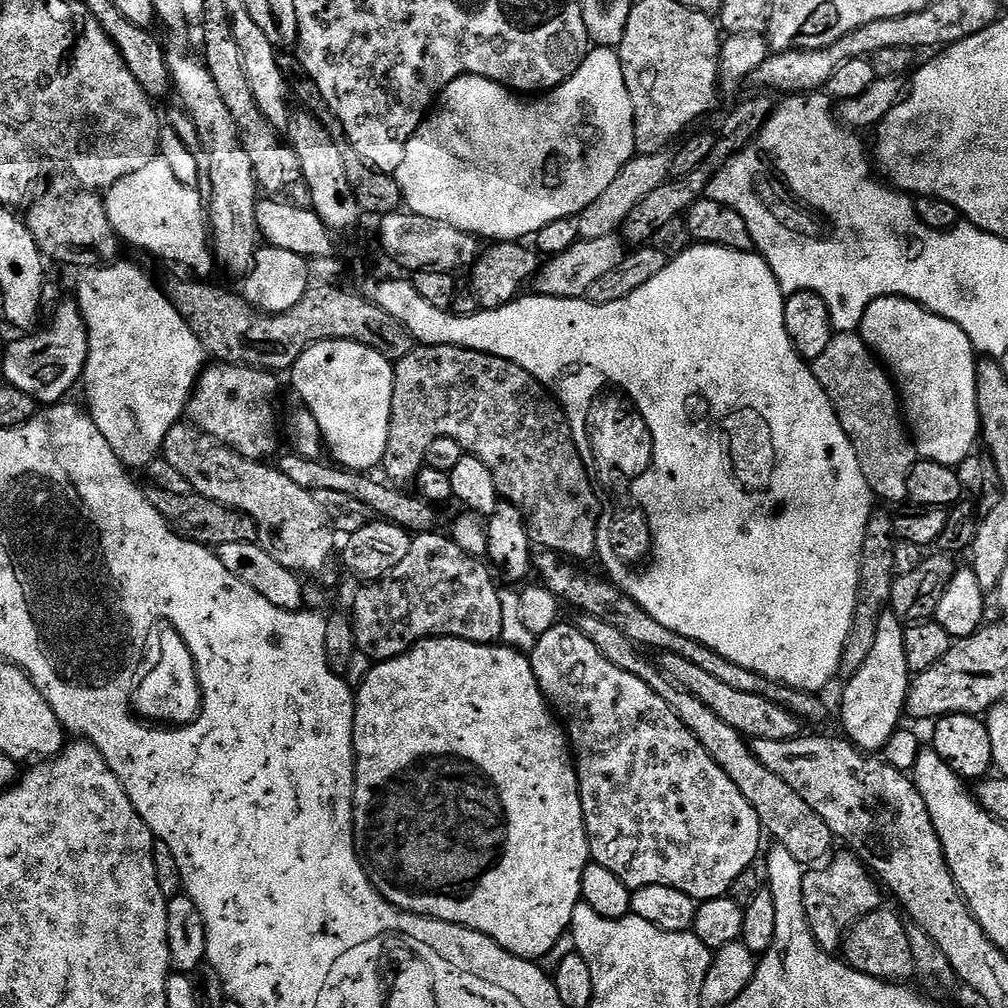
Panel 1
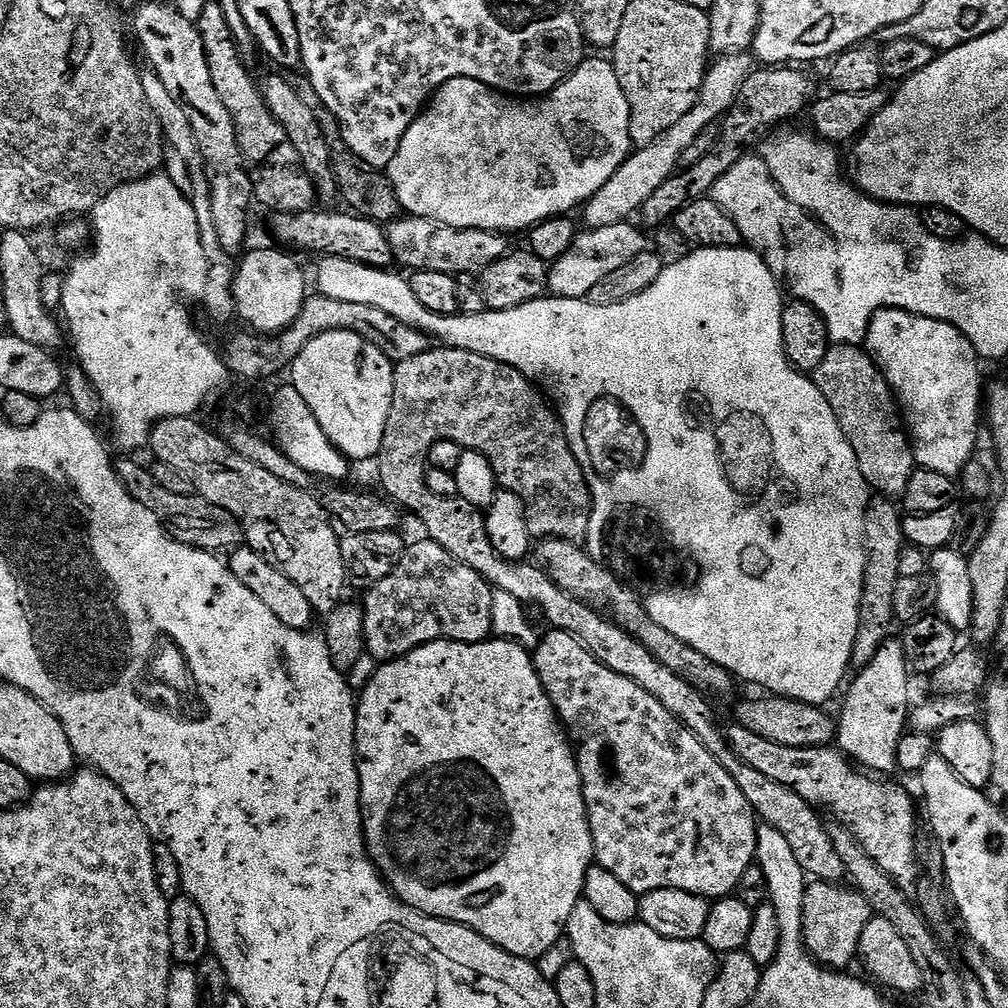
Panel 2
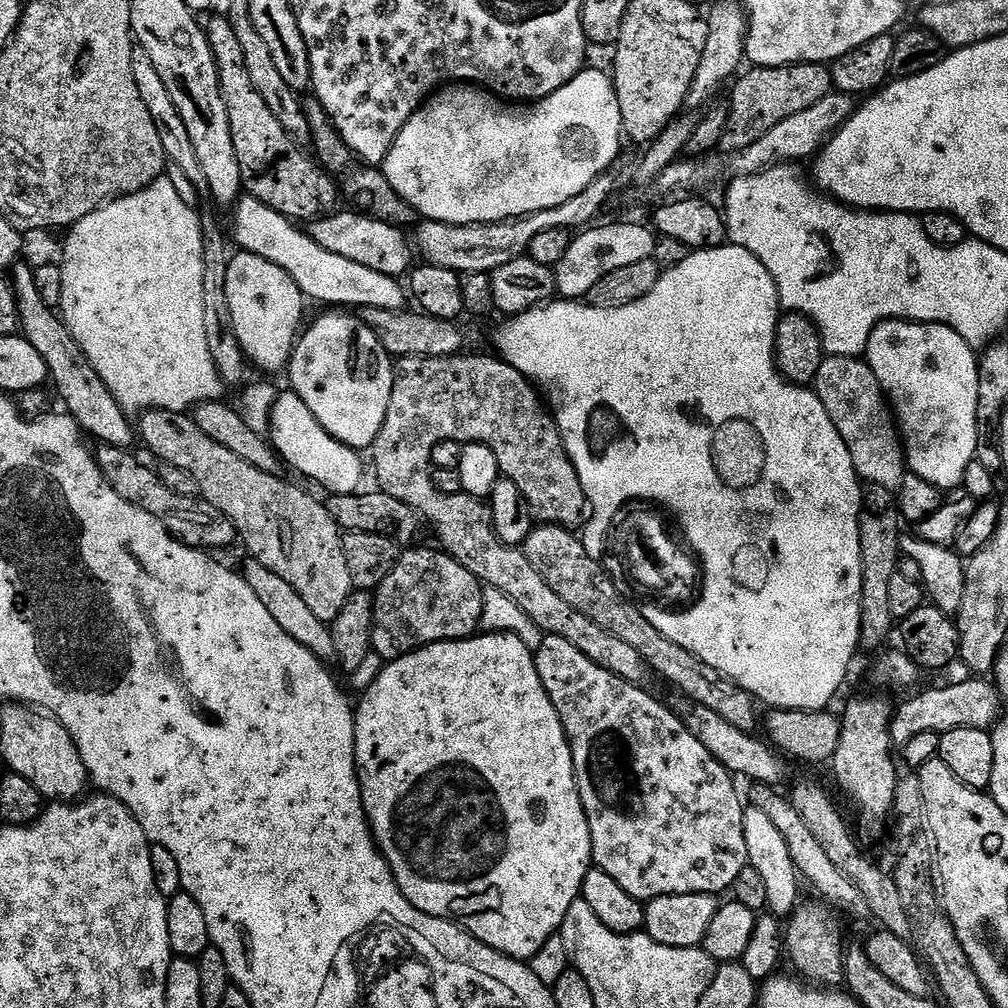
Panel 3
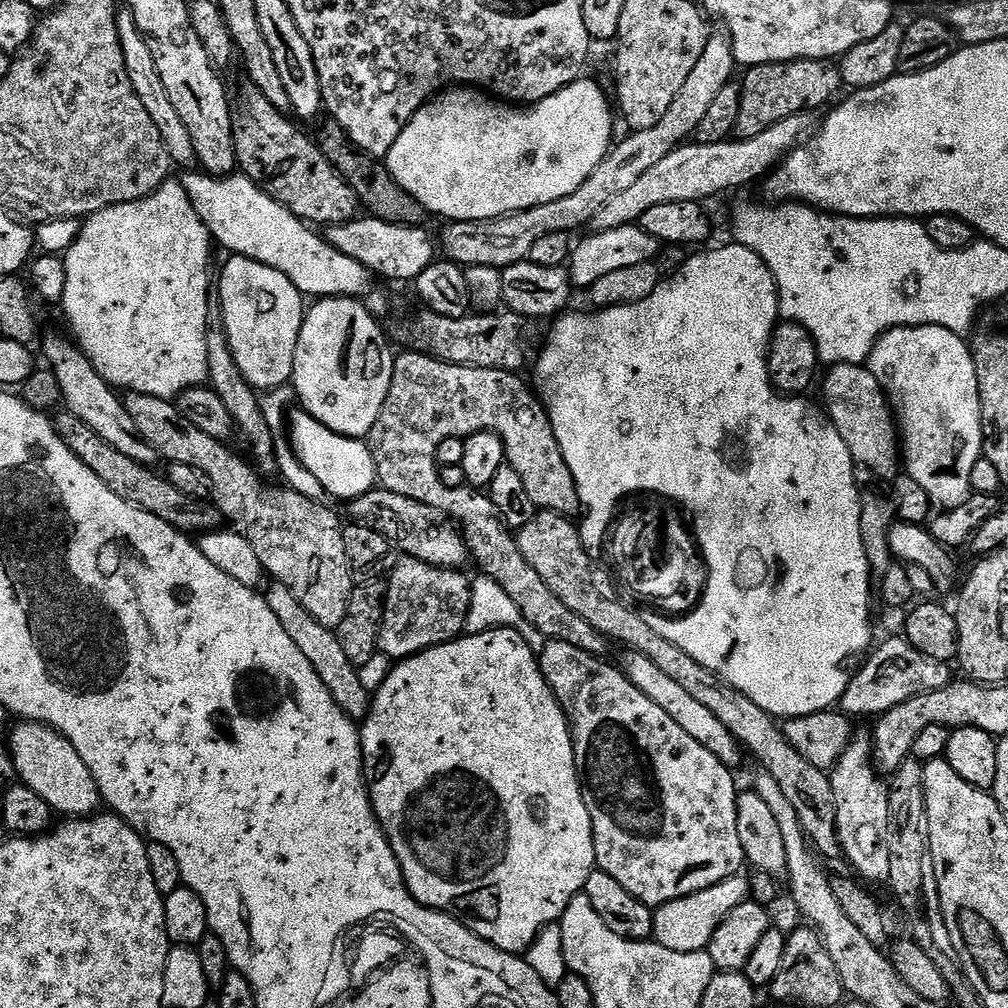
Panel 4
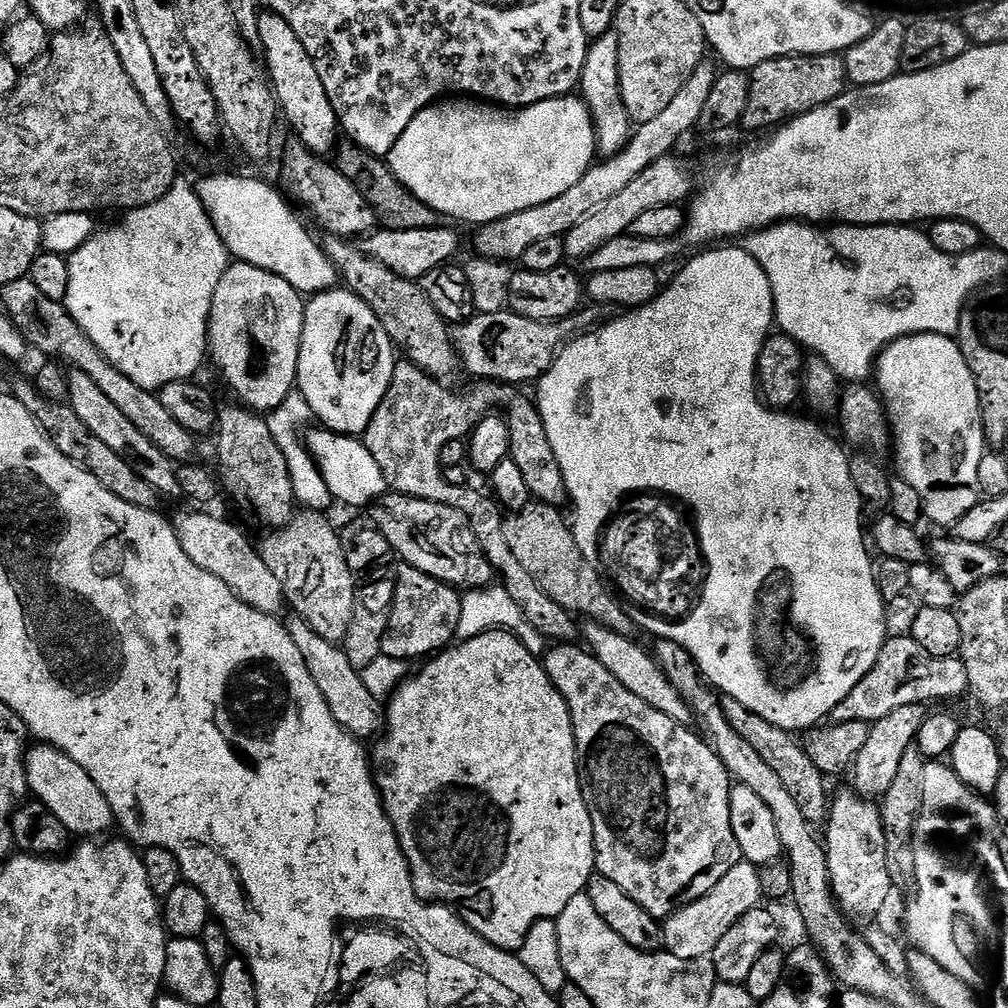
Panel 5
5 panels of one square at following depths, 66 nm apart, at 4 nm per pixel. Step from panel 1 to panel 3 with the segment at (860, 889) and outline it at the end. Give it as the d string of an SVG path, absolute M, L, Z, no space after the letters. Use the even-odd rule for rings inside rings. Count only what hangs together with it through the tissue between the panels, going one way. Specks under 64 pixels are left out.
M808 900L805 904L795 905L790 916L792 921L787 921L784 933L786 960L787 963L792 963L793 970L791 971L797 977L813 985L836 990L844 984L844 954L846 951L844 932L840 929L839 918L835 916L837 913L827 903L816 900Z

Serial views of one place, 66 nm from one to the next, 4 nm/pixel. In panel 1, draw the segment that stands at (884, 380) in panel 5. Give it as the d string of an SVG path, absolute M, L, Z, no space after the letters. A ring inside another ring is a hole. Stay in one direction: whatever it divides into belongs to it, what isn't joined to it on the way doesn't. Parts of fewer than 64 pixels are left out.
M904 296L872 300L862 314L858 335L888 369L902 401L902 415L919 459L956 468L973 455L981 435L976 410L977 353L957 324Z

